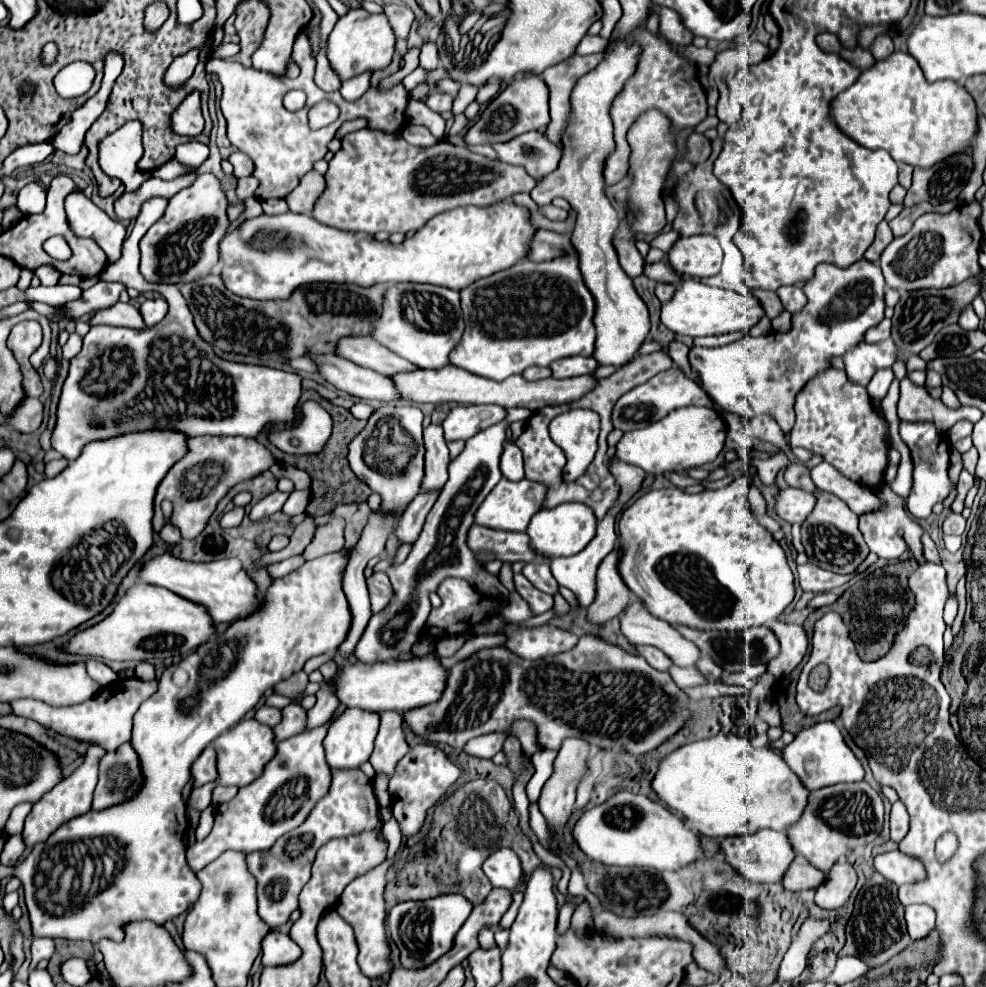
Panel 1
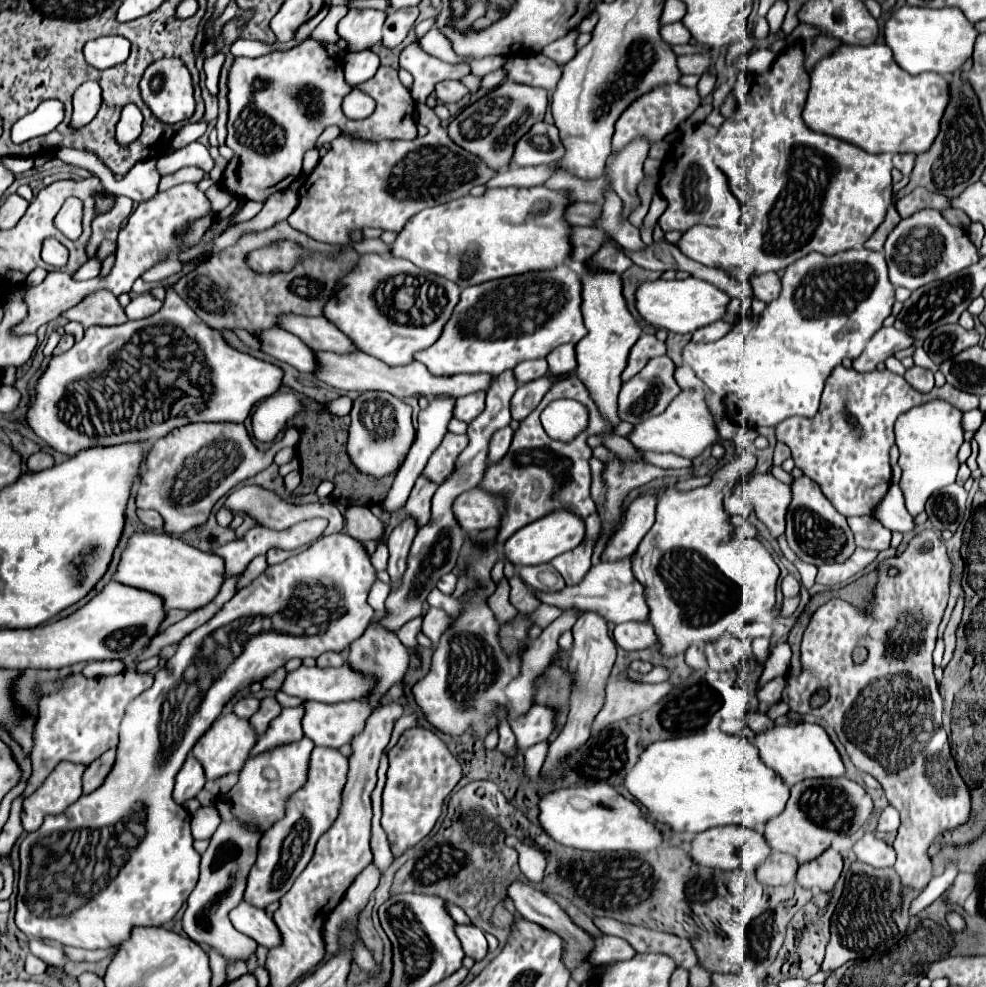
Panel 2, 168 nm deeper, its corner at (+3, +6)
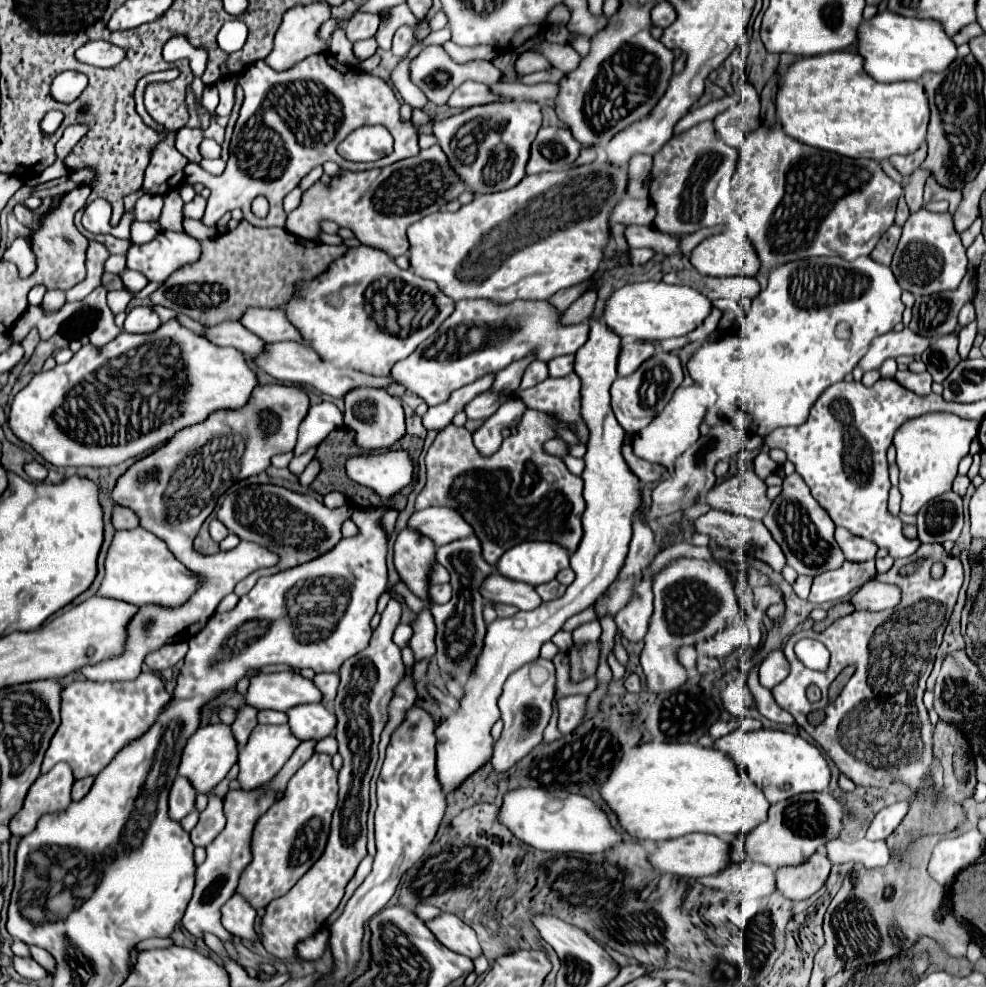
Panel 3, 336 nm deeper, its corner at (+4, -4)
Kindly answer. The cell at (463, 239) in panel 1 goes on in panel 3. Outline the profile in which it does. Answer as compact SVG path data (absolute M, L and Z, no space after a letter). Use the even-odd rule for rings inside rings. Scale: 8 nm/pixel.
M608 160L524 176L522 182L510 190L476 196L456 212L436 212L412 224L408 228L410 268L416 276L434 280L454 302L462 298L484 298L498 304L510 304L514 300L548 300L562 288L586 282L598 270L612 238L610 216L616 204L626 196L628 180L628 172Z

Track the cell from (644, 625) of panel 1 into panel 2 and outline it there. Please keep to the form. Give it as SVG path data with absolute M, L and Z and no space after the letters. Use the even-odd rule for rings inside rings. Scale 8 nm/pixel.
M631 558L619 562L597 562L589 568L585 578L577 586L565 586L559 592L537 592L541 602L555 604L559 608L579 608L583 612L599 612L607 622L649 622L649 606L643 598L643 586L631 574Z

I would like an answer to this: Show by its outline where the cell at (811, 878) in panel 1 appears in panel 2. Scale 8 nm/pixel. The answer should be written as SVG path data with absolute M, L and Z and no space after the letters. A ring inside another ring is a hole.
M773 852L763 866L759 866L759 872L755 874L759 882L769 884L769 886L785 886L789 882L795 882L799 870L799 862L791 854L783 852Z

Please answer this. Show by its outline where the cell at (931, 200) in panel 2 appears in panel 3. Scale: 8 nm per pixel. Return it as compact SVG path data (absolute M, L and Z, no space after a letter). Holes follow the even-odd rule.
M916 168L912 172L912 176L906 180L906 186L904 186L904 198L910 206L910 212L916 212L918 208L922 208L922 192L924 192L924 182L928 180L932 172L930 170L924 170L924 168Z

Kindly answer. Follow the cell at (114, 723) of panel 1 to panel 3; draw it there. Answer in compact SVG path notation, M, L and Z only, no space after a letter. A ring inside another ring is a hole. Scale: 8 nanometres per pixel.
M142 672L130 682L72 682L62 692L62 724L54 734L42 764L42 774L54 764L70 764L74 778L98 776L112 758L130 742L144 736L160 718L172 696L166 692L160 674Z

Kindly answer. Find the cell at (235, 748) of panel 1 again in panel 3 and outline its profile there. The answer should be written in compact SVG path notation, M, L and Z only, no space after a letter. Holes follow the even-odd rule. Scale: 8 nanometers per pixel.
M226 724L200 726L194 732L194 736L188 738L188 742L182 750L178 774L184 776L198 794L208 794L226 778L226 774L230 772L234 762L238 762L238 748L236 748L234 736L230 736L230 726L226 726Z

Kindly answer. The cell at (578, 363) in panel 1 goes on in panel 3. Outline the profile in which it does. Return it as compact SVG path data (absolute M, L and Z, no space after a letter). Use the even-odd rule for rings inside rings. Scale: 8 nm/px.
M558 356L558 358L550 360L548 370L550 370L550 376L554 376L554 378L568 376L574 370L574 356Z

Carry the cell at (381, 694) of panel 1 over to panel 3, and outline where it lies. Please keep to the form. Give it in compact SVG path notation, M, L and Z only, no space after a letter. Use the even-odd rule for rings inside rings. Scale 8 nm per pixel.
M274 672L252 676L244 700L258 710L286 712L294 704L320 702L322 694L314 688L312 680L306 680L296 672Z

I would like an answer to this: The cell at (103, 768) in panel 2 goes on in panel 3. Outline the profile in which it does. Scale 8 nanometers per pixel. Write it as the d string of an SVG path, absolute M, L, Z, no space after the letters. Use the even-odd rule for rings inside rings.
M94 778L76 780L76 782L74 782L74 786L72 786L72 800L82 800L82 798L88 794L88 790L90 790L92 782L94 782Z

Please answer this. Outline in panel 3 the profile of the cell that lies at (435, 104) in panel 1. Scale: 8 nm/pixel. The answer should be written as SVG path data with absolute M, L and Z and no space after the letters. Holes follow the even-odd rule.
M464 82L448 100L448 106L452 108L460 108L460 110L466 110L466 108L472 108L472 106L482 106L482 104L490 104L490 102L502 102L506 98L498 96L498 94L492 94L488 84L480 84L480 82Z

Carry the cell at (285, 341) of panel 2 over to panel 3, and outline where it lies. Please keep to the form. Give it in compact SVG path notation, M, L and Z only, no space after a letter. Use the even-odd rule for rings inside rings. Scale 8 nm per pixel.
M232 320L214 324L214 326L206 326L204 338L214 340L214 344L218 346L232 346L246 356L256 356L264 348L264 342L258 336L242 328L240 322L232 322Z

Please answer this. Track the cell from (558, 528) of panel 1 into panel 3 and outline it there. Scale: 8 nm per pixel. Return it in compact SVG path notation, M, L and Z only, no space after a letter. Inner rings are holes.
M526 542L504 552L496 568L504 578L540 586L548 580L554 580L560 570L568 568L568 560L570 554L556 544Z

